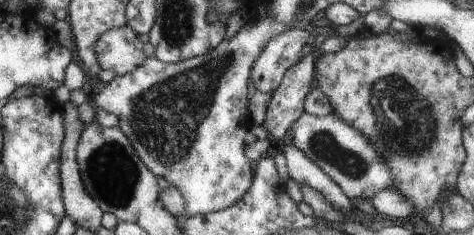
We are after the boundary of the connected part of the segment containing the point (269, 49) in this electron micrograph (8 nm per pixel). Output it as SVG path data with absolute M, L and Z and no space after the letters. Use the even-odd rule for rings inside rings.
M288 29L272 37L256 55L249 73L256 91L270 94L278 87L282 72L301 60L302 46L310 41L315 30Z

